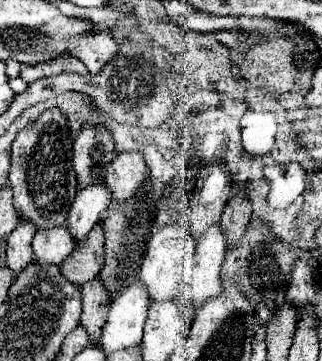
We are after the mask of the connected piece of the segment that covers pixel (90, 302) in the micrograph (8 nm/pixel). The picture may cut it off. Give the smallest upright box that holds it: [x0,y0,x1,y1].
[79,279,111,341]

